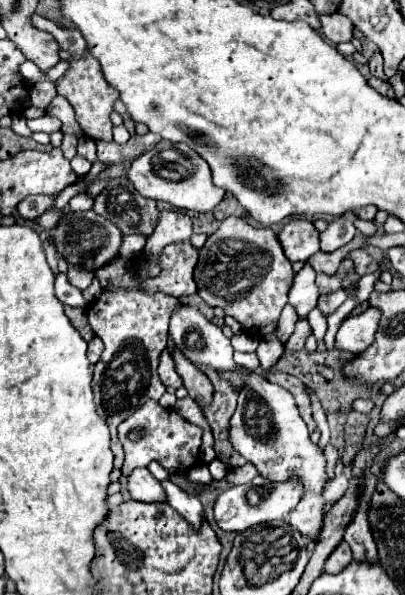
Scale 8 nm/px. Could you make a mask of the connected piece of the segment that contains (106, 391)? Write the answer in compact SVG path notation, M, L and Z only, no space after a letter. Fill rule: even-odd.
M138 284L130 290L118 288L112 292L102 292L102 296L86 308L94 334L104 342L104 352L94 364L92 392L98 414L108 418L108 428L112 434L114 470L120 470L124 462L124 452L116 436L118 424L134 414L136 408L140 408L146 400L160 400L160 396L166 392L164 384L158 378L158 360L168 342L170 316L180 306L180 298L164 292L148 294Z

